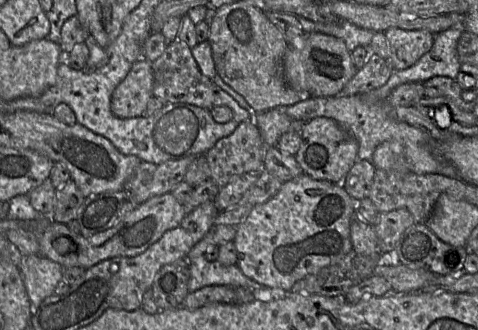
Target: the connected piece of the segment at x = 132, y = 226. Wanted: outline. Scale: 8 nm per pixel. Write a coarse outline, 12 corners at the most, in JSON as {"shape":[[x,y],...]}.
{"shape":[[168,192],[90,236],[52,222],[39,255],[85,269],[137,256],[177,227],[184,205]]}

